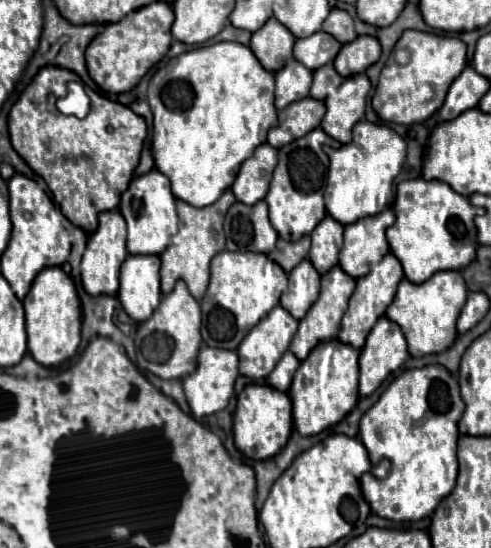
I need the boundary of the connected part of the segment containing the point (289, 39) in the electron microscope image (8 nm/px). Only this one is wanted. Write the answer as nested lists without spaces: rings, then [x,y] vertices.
[[[269,18],[251,36],[249,48],[253,50],[253,54],[257,50],[255,56],[265,70],[277,72],[293,56],[293,44],[295,44],[295,36],[289,32],[289,28],[283,26],[279,20]]]

